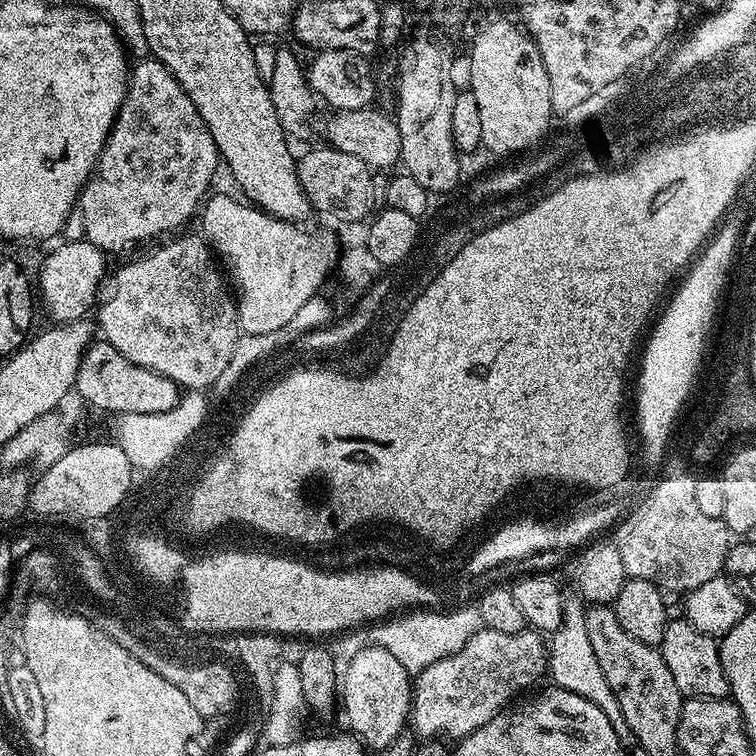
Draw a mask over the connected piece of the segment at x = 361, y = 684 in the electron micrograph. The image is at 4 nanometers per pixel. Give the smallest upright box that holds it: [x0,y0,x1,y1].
[342,648,413,750]

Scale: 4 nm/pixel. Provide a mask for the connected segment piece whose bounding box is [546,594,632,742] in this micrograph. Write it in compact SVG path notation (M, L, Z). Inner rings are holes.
M570 594L564 596L564 605L562 606L562 624L560 628L551 633L550 643L546 648L546 672L550 677L551 683L557 688L565 688L598 706L602 714L606 714L610 726L614 729L614 734L622 742L632 740L632 731L630 726L626 726L626 718L622 718L622 710L618 710L618 702L606 686L606 678L602 678L602 669L598 667L598 658L594 658L594 650L590 646L590 638L586 635L586 626L584 625L584 609L586 607L579 595Z

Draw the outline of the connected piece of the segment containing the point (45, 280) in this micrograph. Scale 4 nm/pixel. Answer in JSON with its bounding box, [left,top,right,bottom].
[36,238,109,324]

